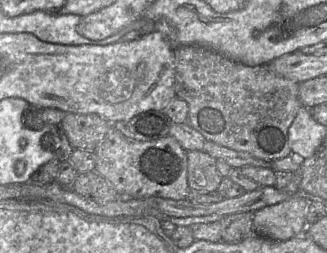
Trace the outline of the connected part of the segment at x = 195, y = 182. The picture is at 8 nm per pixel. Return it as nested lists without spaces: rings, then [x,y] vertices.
[[[187,151],[187,181],[191,190],[202,193],[217,191],[223,179],[217,170],[217,159],[206,152]]]

